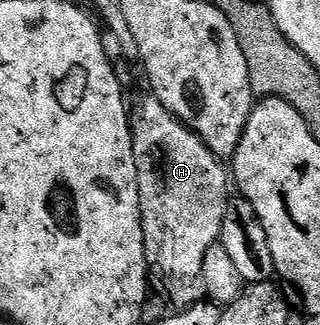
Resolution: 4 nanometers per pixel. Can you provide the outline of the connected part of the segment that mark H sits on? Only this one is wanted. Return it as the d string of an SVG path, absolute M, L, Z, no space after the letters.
M151 93L145 95L145 99L138 100L131 108L130 122L132 125L132 144L134 145L134 165L138 169L140 220L142 221L142 233L144 234L146 261L148 262L148 278L151 286L159 289L173 308L183 309L185 307L192 307L205 298L202 277L203 261L205 260L206 251L215 243L220 242L220 231L224 228L224 214L230 202L230 194L228 195L228 187L230 191L230 175L226 170L225 164L224 167L220 164L223 163L221 156L215 155L188 126L182 121L178 121L178 117L174 117L174 113L170 113L170 111L166 109L166 105L162 105L162 101L158 101L155 95Z

